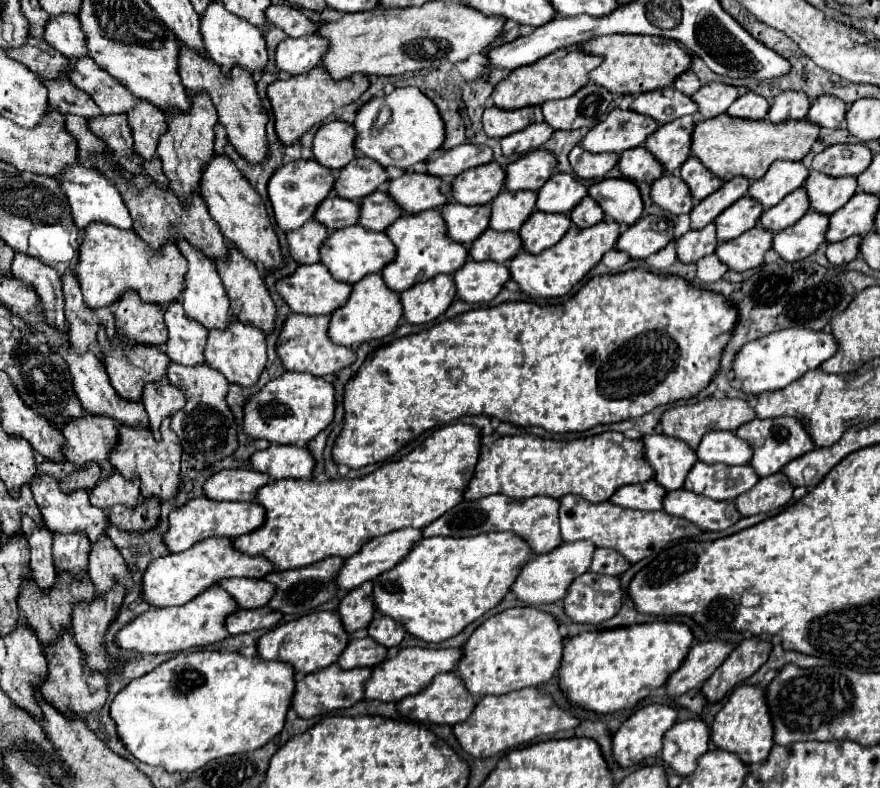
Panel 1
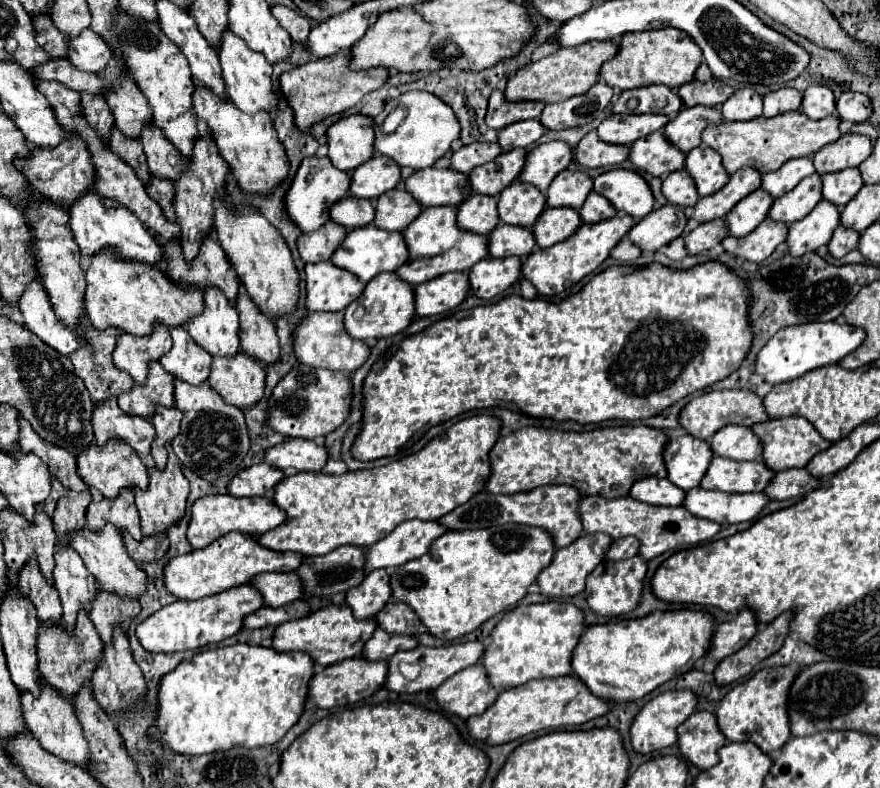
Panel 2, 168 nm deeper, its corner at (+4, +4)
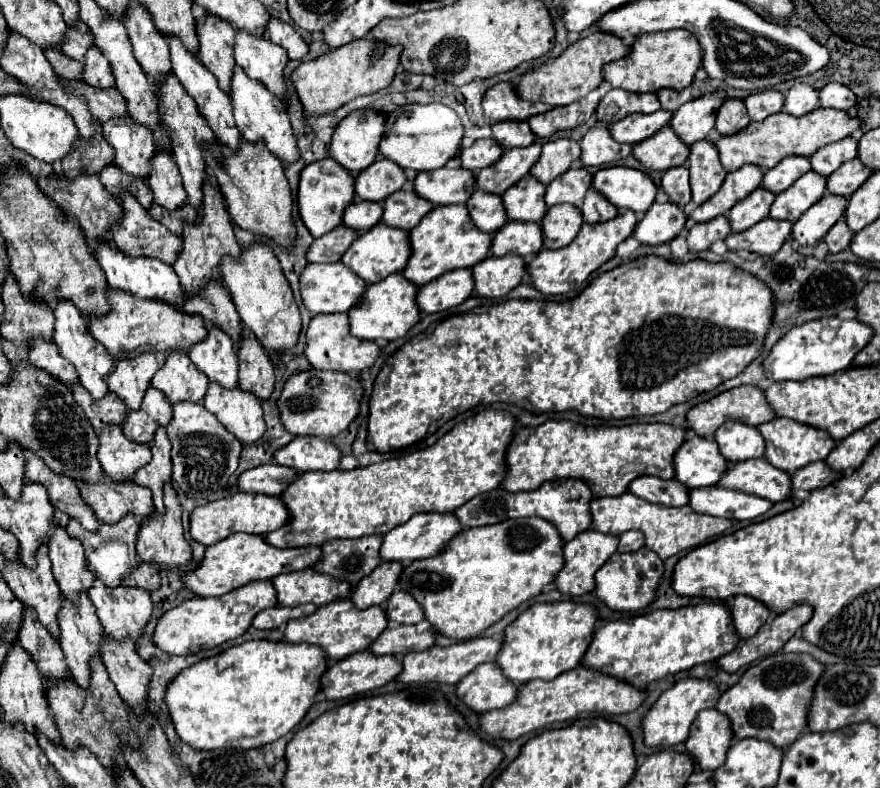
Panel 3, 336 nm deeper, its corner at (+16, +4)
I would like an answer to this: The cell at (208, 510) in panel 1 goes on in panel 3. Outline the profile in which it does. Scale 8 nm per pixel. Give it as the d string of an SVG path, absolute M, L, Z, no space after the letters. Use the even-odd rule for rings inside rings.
M236 492L232 496L226 496L222 500L214 500L206 506L194 508L190 516L190 534L196 542L202 542L204 546L212 546L226 536L234 532L246 532L246 534L268 534L272 530L282 528L290 522L290 512L282 498L268 496L268 494L248 494L248 492Z

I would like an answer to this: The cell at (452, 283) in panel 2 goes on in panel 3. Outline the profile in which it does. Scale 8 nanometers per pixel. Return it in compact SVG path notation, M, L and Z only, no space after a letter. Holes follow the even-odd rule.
M472 268L452 270L420 288L418 306L422 312L428 314L442 312L466 302L472 296L472 292L474 292Z

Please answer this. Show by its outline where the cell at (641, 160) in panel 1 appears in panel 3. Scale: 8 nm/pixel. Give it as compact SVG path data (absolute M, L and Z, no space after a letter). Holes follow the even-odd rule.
M668 126L652 136L652 140L644 140L644 144L634 146L634 156L652 170L668 170L674 166L686 164L690 154L690 146L684 144L678 134Z

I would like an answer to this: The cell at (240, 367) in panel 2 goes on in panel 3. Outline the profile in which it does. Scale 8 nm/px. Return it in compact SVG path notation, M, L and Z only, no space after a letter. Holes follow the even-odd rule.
M210 384L202 404L210 414L214 414L220 420L220 424L228 432L236 436L240 444L252 446L266 432L260 402L256 400L256 396L240 392L240 388L228 392L218 384Z

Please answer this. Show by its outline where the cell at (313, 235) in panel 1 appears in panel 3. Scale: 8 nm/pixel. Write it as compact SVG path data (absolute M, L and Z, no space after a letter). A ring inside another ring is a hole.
M342 226L336 228L320 238L316 238L306 254L308 262L340 262L344 252L350 248L350 244L358 238L358 232Z

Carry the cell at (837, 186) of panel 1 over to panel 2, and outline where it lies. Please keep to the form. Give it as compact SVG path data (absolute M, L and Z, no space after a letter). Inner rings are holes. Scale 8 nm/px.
M846 168L834 174L824 174L822 176L822 198L842 208L856 196L856 192L862 186L864 182L860 180L858 168Z

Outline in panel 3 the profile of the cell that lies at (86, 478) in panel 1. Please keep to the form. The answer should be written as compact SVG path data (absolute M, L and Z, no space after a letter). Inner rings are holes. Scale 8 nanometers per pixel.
M60 526L52 534L52 544L48 546L50 546L52 570L60 584L60 590L64 596L68 596L68 600L76 604L80 600L80 594L88 594L94 582L94 576L86 570L80 542L72 540Z

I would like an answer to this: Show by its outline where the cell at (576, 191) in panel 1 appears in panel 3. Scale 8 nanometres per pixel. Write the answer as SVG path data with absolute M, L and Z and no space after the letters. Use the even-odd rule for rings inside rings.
M570 168L556 180L546 186L546 204L574 204L576 208L582 206L586 190L592 186L592 174L586 168Z

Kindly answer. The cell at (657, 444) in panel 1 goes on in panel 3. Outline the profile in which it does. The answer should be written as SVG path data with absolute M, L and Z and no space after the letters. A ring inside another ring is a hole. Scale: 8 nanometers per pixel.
M694 432L688 434L686 442L674 456L676 480L688 488L704 488L720 482L730 462L720 454L714 440L702 438Z

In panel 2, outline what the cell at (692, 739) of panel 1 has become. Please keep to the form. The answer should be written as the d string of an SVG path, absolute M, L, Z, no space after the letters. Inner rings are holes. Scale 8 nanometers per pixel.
M692 712L676 732L680 754L686 762L700 770L716 764L716 752L726 744L726 738L718 730L716 716L712 712Z

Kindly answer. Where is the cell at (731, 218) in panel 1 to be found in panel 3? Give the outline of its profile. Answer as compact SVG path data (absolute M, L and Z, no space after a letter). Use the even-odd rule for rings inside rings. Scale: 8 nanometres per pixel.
M758 188L756 192L752 192L752 196L748 196L748 200L744 200L744 204L738 204L736 208L732 208L732 212L728 214L732 232L744 232L756 222L764 220L770 212L774 198L776 194L768 192L766 188Z

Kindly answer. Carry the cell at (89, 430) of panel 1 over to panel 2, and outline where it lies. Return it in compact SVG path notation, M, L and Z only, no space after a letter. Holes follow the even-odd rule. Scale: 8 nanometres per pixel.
M108 440L104 446L98 446L96 442L90 442L88 446L84 446L82 452L78 452L76 458L78 464L78 476L90 486L100 490L106 498L118 496L120 488L124 486L148 486L148 474L146 474L146 466L142 464L140 456L128 446L124 444L124 440Z

